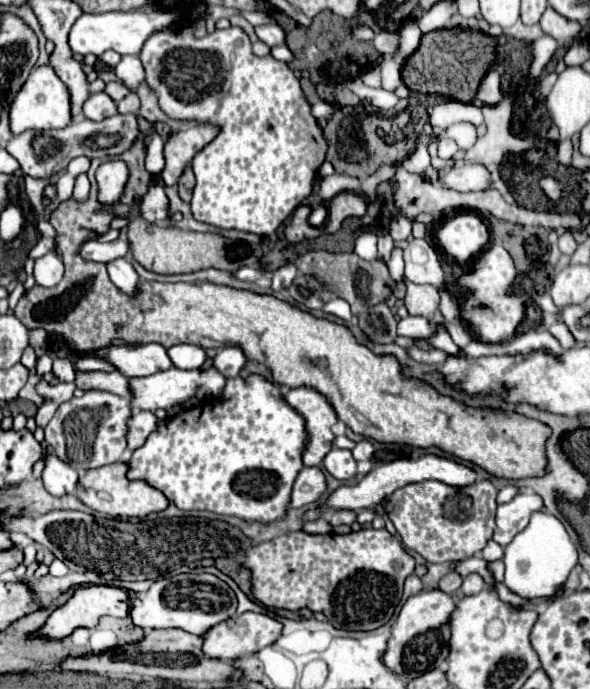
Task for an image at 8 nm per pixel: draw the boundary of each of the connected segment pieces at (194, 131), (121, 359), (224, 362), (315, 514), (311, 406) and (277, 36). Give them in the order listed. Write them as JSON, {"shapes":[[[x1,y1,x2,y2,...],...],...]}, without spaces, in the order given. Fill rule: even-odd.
{"shapes":[[[199,123,191,125,189,129,181,129,179,133,171,135,165,141,165,169,161,173,165,185,175,185,183,171,189,167,191,159,209,145,219,133,217,125,211,123]],[[145,343,145,345,107,345,99,347,91,353,97,359,111,363,119,373,125,377,131,375,151,375,155,371,171,369,173,363,165,353,165,347,159,343]],[[221,347,221,349,215,349,213,367,219,373,223,373,225,377,239,375,239,371,243,369,243,365,245,365,245,355,237,347]],[[423,455,419,457,417,461,411,461,411,459,399,459,399,461,391,461,391,463,385,463,381,467,375,467,371,469,363,479,361,483,353,485,353,487,339,487,337,491,331,493,329,501,325,503,325,507,321,511,309,511,305,515,307,521,313,521,313,519,319,519,323,513,331,511,331,509,353,509,353,511,361,511,361,509,369,509,377,503,383,503,395,489,399,487,405,487,409,483,417,483,417,481,425,481,425,479,435,479,435,481,441,481,445,485,453,485,453,487,467,487,471,483,477,481,477,475,473,469,453,461,453,459,445,459,445,457,437,457,437,455]],[[297,387,285,395,287,403,295,407,307,421,309,443,303,453,303,463,307,467,321,465,325,455,333,447,333,431,331,427,337,423,335,409,329,399,313,387]],[[277,23,255,27,255,31,257,31,259,39,265,41,269,47,275,47,275,45,283,45,283,43,285,43,285,31,283,31,283,27,279,27]]]}

